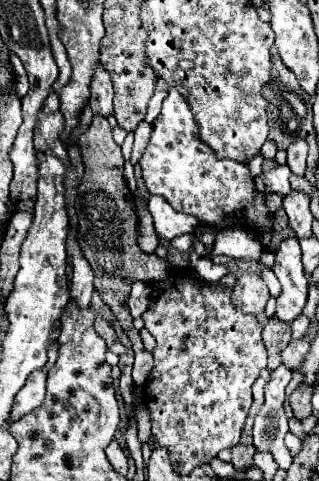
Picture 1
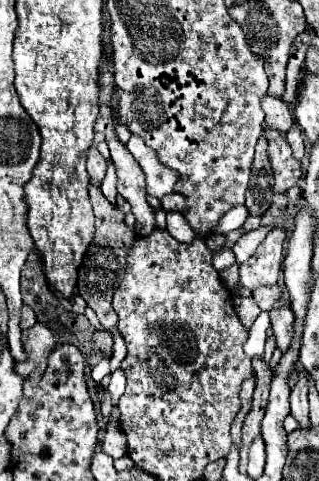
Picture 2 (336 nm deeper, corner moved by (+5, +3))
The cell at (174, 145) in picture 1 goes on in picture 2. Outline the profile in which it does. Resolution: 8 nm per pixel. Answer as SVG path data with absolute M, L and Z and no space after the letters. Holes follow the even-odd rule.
M131 135L127 149L135 157L135 161L141 165L145 179L147 179L147 193L163 199L169 193L175 193L175 185L179 183L179 175L173 169L167 169L161 161L159 155L145 145L141 137Z

